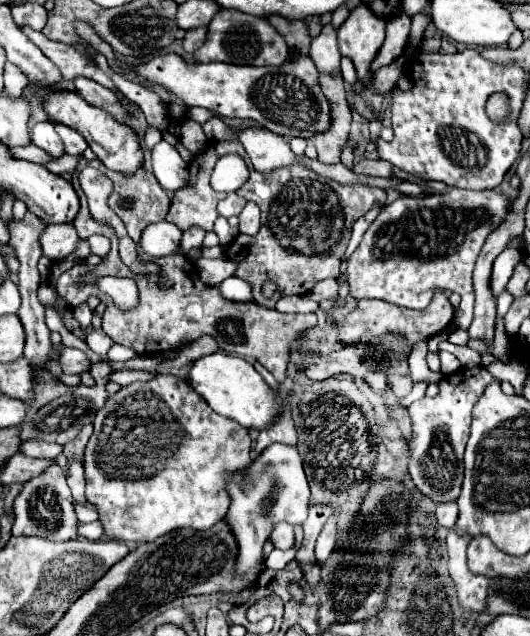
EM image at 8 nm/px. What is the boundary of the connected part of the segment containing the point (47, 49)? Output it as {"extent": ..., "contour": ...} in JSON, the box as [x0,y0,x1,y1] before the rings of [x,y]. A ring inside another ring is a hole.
{"extent":[20,27,114,89],"contour":[[[20,27],[24,31],[24,35],[28,35],[30,41],[34,41],[42,53],[60,69],[62,77],[66,81],[74,81],[76,77],[90,77],[92,81],[108,87],[108,89],[114,89],[114,83],[110,81],[110,77],[94,63],[90,63],[82,53],[78,53],[74,47],[70,45],[64,45],[64,43],[58,43],[58,41],[52,41],[48,39],[42,31],[34,31],[32,27]]]}

